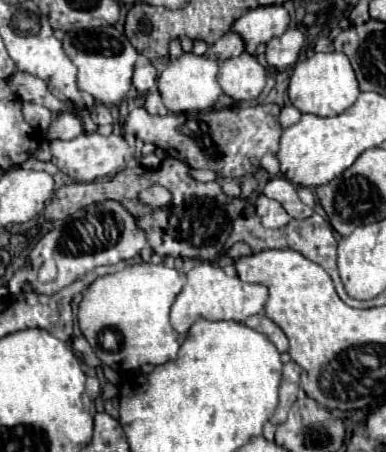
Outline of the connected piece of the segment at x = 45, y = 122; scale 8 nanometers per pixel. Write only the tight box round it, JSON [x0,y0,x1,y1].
[22,102,56,130]

